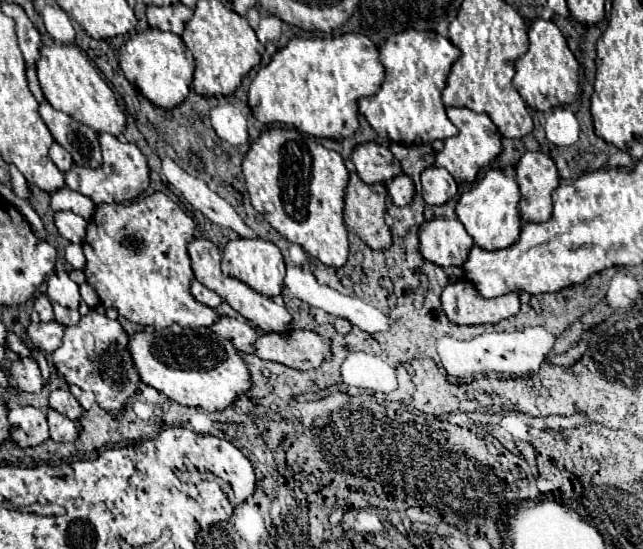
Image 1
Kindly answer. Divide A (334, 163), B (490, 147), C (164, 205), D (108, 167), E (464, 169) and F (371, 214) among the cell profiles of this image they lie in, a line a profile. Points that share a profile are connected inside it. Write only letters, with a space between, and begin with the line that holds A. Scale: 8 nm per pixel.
A
B E
C
D
F

